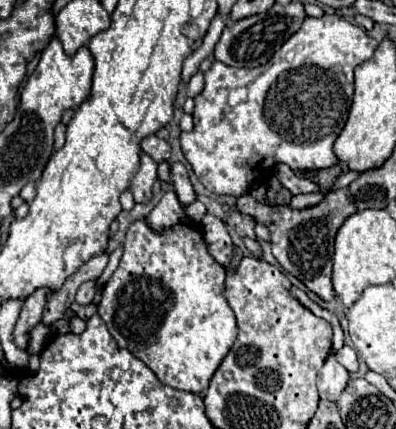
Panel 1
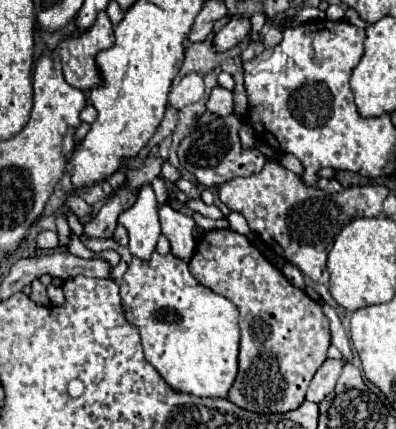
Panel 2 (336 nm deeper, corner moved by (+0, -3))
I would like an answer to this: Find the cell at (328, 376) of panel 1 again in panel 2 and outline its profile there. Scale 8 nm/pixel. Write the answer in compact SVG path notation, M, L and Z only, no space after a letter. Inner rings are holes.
M325 360L311 380L311 386L307 390L307 400L319 404L327 394L331 394L337 378L341 376L341 370L343 370L343 360Z

